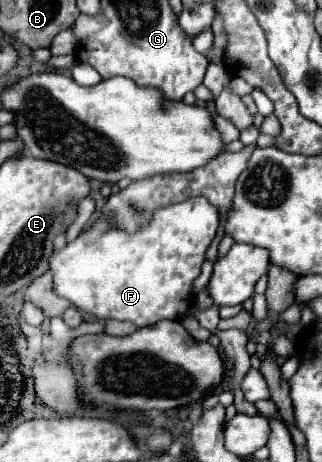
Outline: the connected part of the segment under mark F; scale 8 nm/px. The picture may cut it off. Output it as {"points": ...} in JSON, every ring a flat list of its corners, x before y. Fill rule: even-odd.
{"points":[[193,197,189,201,157,209,157,213,153,213,153,217,131,235,117,229,113,221,101,215,75,241,67,243,65,249,51,255,49,271,53,273,53,289,57,295,69,299,79,311,97,319,133,321,137,327,149,327,161,319,177,319,185,301,193,299,193,283,201,275,205,251,213,241,217,227,219,213,205,197]]}

